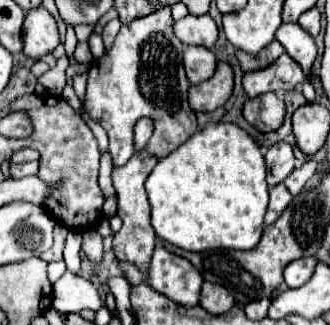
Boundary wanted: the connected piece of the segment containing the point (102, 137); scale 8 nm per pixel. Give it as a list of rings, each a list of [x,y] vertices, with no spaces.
[[[82,108],[82,119],[85,121],[85,123],[89,126],[89,128],[94,132],[94,135],[97,138],[99,149],[101,154],[108,151],[108,135],[107,132],[98,124],[98,122],[92,120],[90,116],[86,113],[84,108]]]

